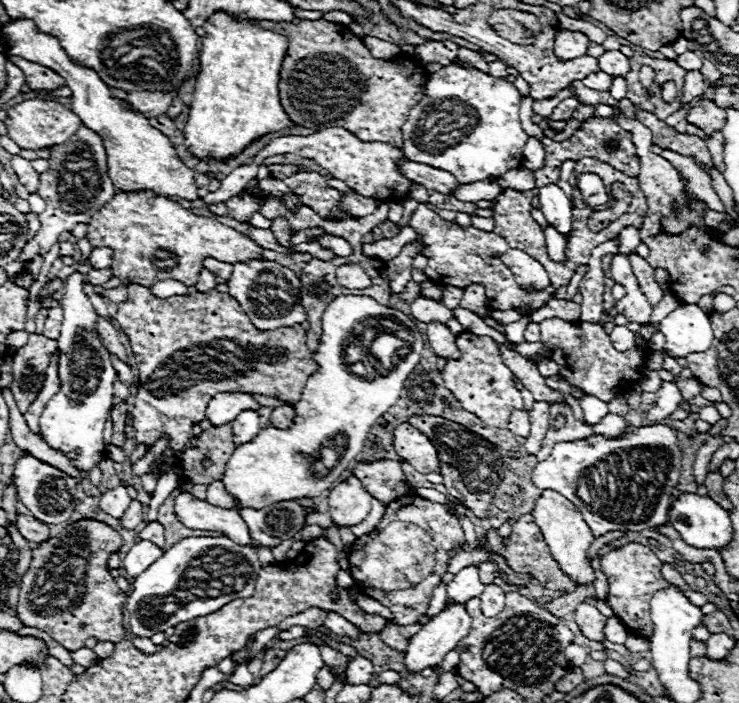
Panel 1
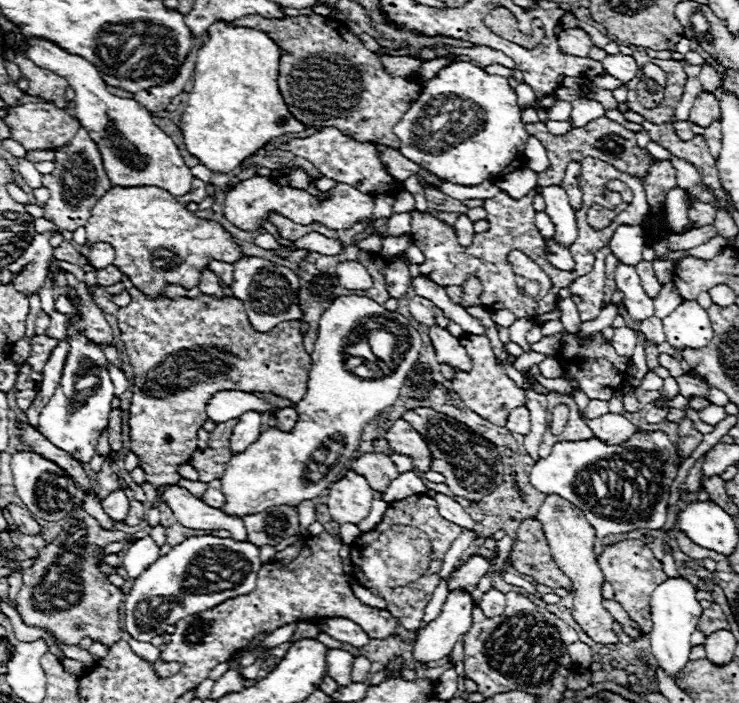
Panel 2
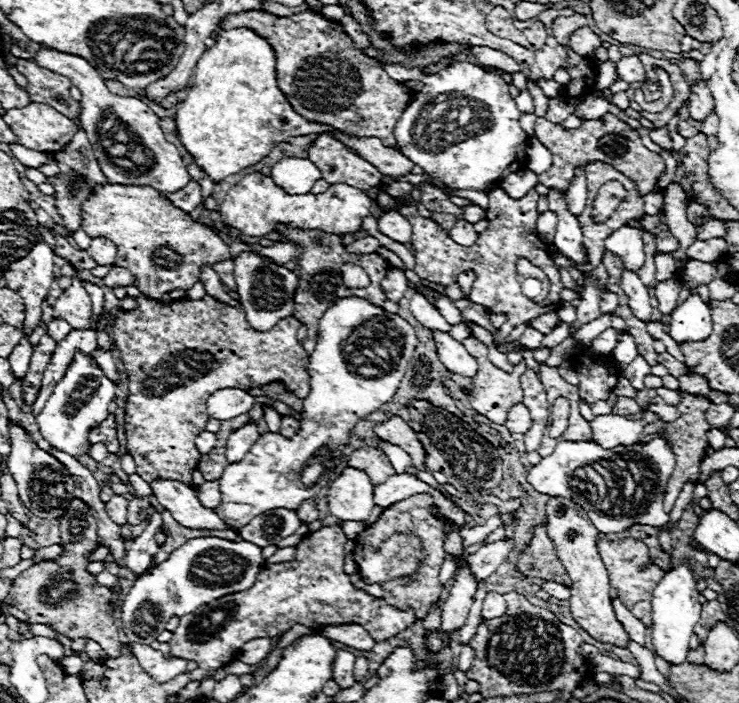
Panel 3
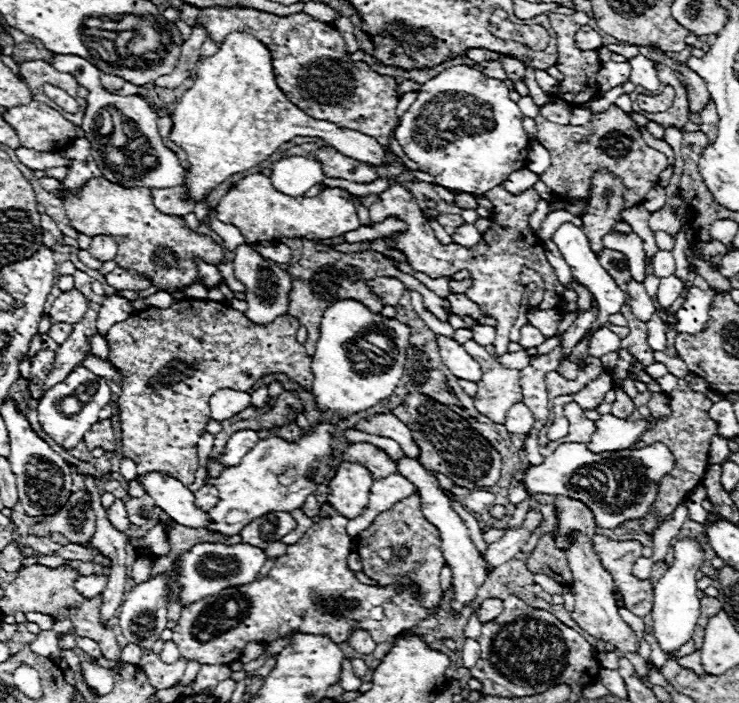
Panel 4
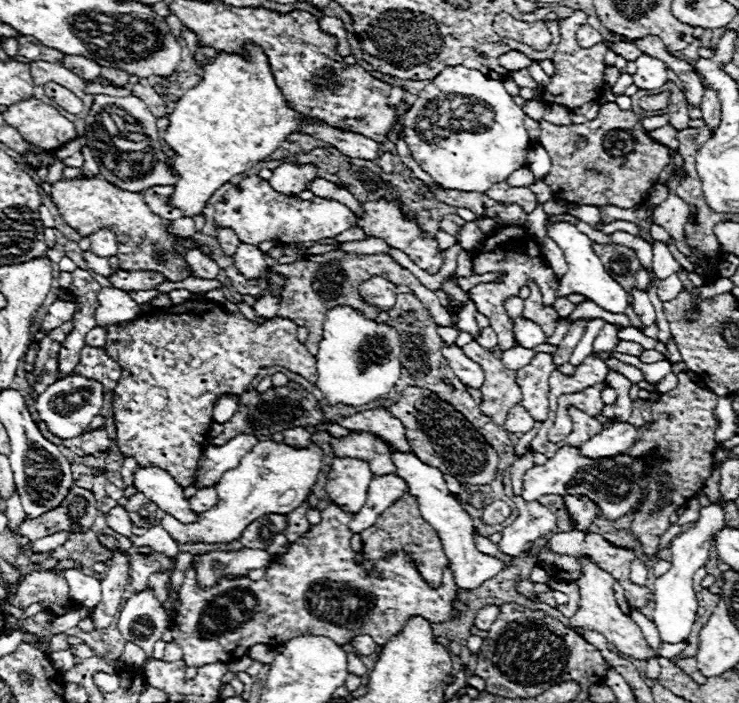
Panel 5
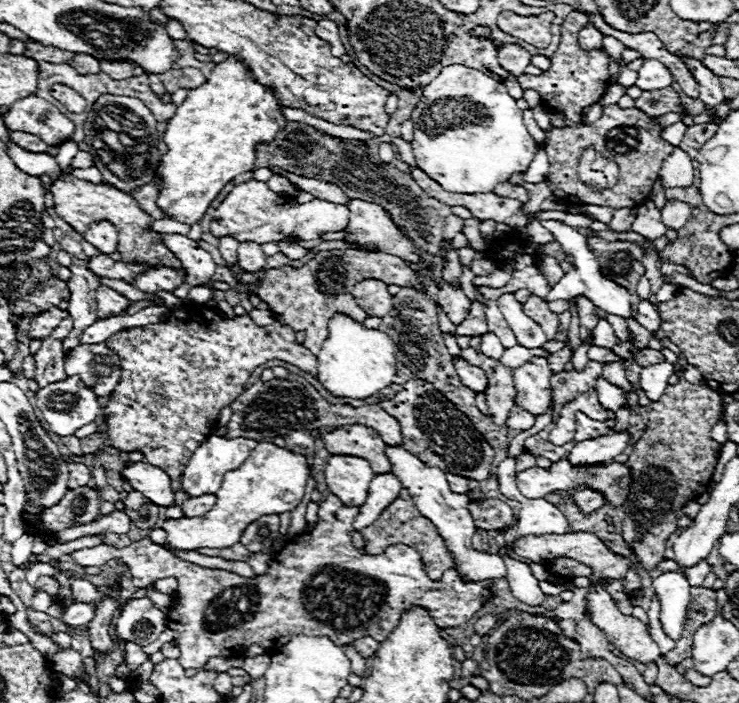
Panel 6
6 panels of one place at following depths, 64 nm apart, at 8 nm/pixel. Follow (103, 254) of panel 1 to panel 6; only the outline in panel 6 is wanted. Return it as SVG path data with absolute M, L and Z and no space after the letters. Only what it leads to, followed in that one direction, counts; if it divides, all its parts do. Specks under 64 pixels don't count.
M108 220L92 224L92 228L88 228L82 236L84 236L86 242L96 246L102 254L112 254L116 250L116 246L118 246L116 226L112 222L108 222Z

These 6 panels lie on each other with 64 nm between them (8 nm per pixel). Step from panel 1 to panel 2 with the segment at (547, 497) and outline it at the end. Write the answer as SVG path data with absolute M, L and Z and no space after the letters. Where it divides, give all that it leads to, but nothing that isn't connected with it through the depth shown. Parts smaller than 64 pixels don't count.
M546 496L546 500L540 506L538 512L538 522L544 528L546 540L550 544L552 558L556 560L558 568L574 582L572 594L574 594L574 606L572 606L572 616L580 624L580 628L600 644L618 644L618 636L614 634L614 618L608 614L608 610L602 606L604 596L602 596L602 584L604 584L604 574L598 566L598 558L594 552L594 542L596 542L596 530L592 524L588 524L584 512L570 504L568 500L560 496Z

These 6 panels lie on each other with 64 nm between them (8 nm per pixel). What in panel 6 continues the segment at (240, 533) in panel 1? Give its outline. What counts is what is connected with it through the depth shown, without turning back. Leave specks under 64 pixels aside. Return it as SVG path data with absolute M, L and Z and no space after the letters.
M134 462L130 466L124 466L120 470L120 476L132 486L132 490L142 492L154 504L158 506L174 504L174 492L170 486L170 478L160 468L144 464L144 462Z

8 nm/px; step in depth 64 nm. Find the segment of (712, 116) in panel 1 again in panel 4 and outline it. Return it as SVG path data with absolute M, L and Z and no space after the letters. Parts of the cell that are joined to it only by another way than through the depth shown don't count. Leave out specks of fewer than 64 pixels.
M678 66L680 74L682 74L682 80L684 80L684 86L688 88L688 100L690 100L690 112L702 112L702 108L708 104L710 100L710 94L706 90L706 84L704 80L694 72L690 70L688 66Z

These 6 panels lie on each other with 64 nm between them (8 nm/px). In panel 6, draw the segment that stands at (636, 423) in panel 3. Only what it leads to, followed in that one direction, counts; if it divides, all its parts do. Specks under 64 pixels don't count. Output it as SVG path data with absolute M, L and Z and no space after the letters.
M610 432L606 436L598 436L592 440L584 440L580 444L576 444L572 448L572 452L568 454L568 460L572 460L572 464L602 464L602 462L610 462L612 458L616 458L618 454L624 452L624 448L628 446L630 434L628 432Z

